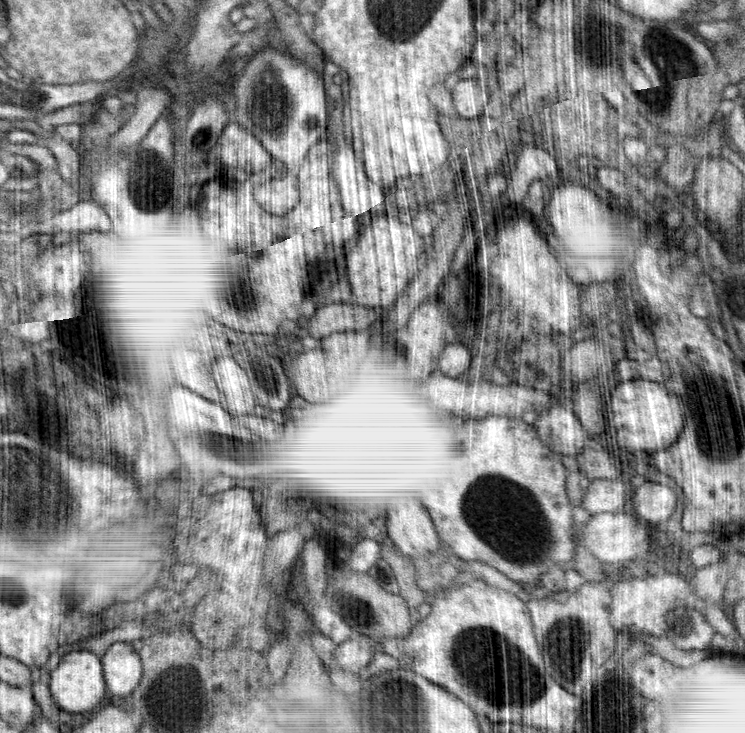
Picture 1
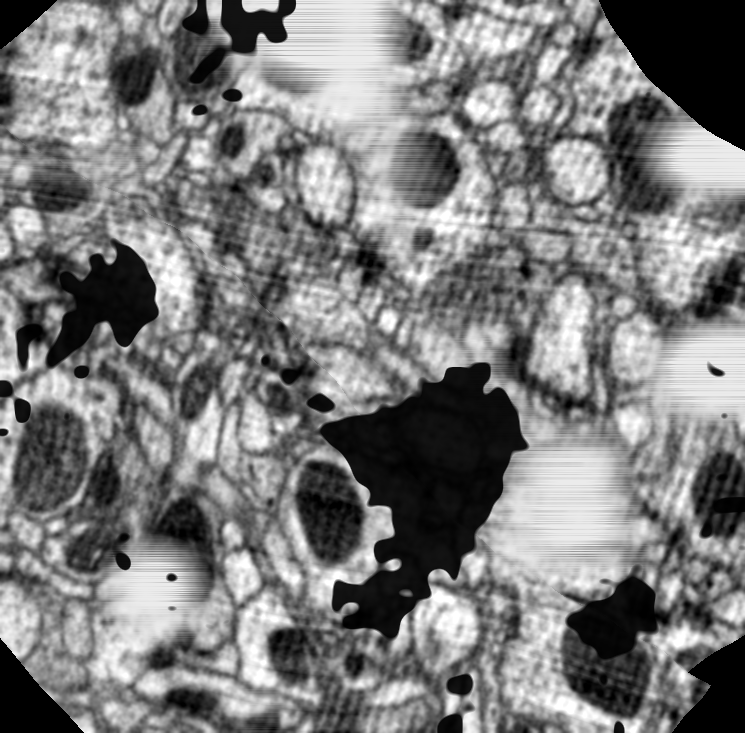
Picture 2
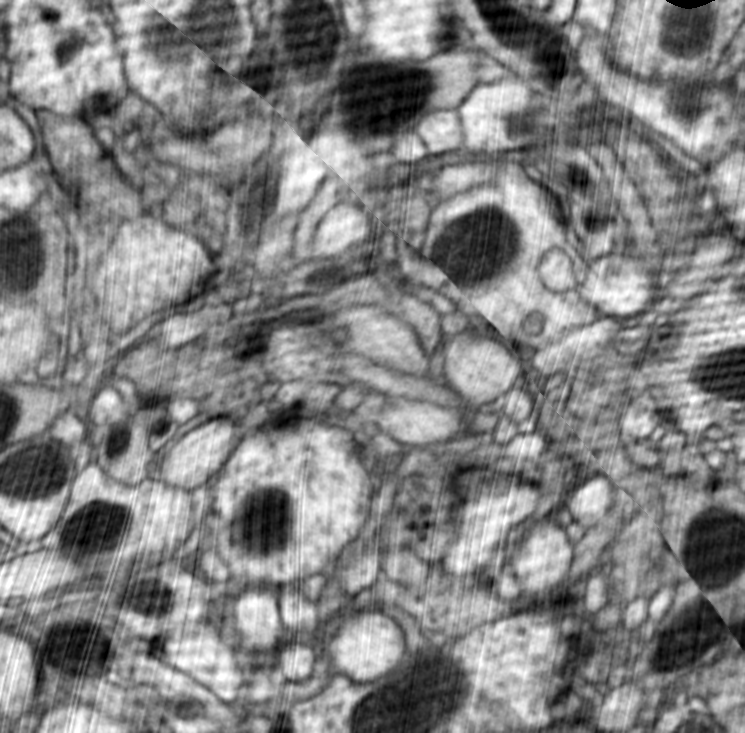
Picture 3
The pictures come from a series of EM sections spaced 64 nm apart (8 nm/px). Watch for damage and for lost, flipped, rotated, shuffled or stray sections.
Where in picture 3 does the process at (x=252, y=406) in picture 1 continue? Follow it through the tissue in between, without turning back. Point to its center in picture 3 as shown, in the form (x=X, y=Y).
(x=342, y=230)

